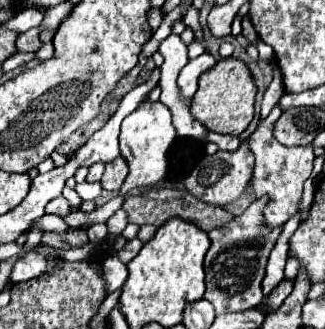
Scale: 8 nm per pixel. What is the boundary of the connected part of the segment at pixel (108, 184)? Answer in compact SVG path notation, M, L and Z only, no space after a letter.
M118 157L114 159L112 163L106 163L106 171L104 171L104 177L102 177L102 187L106 191L120 191L124 179L128 175L128 167L126 167L126 159Z

